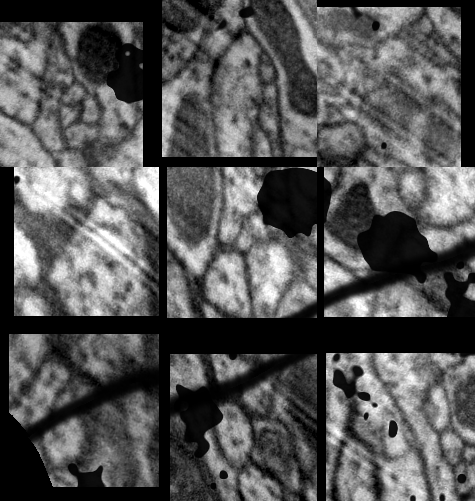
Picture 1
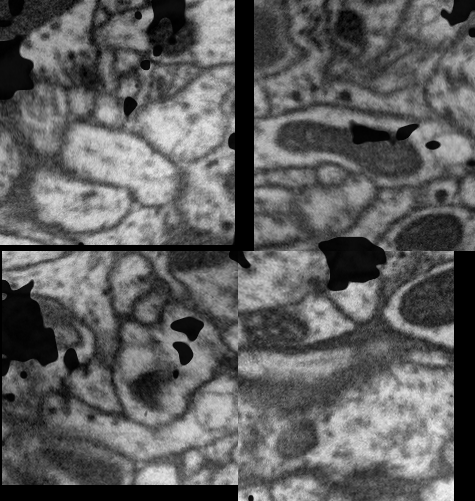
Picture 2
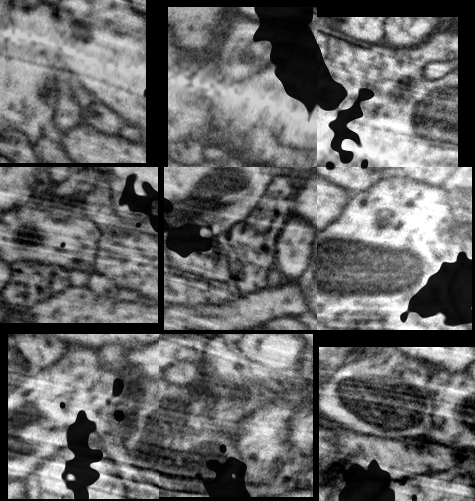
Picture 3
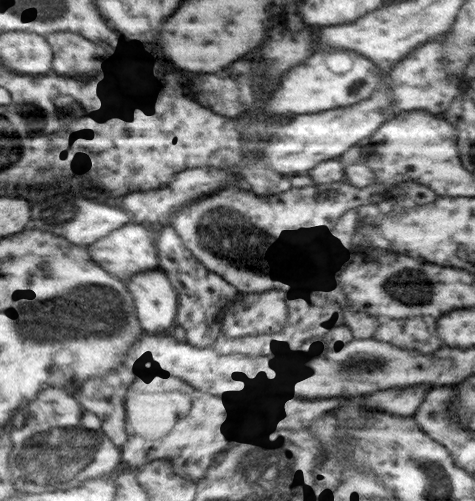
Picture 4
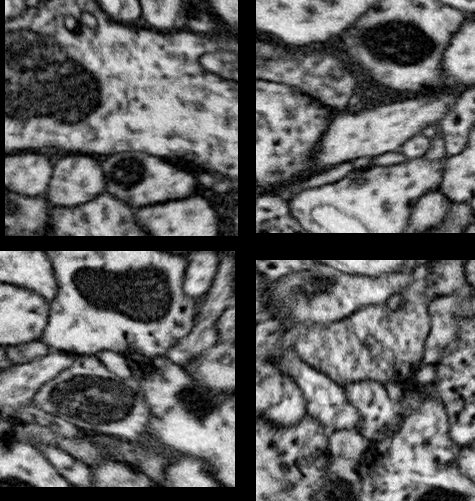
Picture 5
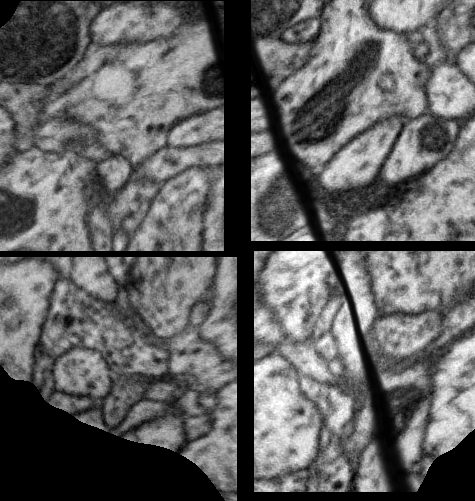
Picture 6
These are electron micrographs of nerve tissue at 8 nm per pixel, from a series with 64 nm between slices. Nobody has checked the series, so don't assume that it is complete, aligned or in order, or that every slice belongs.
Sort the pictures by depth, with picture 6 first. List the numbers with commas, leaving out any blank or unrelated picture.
6, 5, 3, 4, 2, 1

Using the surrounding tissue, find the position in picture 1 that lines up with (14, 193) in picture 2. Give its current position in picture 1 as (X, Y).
(76, 219)

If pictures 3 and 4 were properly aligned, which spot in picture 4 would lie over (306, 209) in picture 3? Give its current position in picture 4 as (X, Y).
(140, 264)

